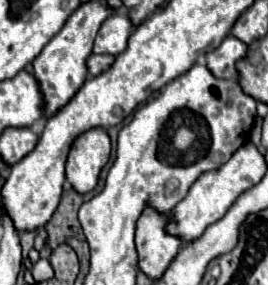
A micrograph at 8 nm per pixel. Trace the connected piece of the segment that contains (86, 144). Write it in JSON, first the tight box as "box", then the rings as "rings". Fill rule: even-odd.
{"box":[66,127,110,193],"rings":[[[100,127],[82,133],[74,141],[66,163],[66,179],[76,193],[90,193],[98,185],[100,171],[110,159],[110,149],[110,137]]]}

